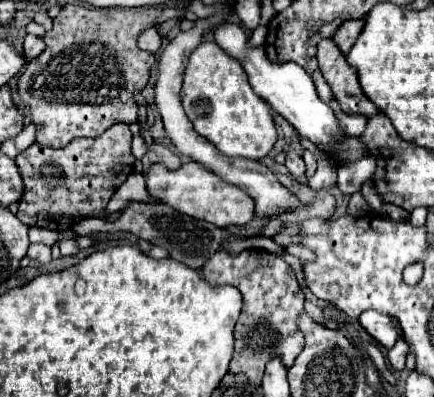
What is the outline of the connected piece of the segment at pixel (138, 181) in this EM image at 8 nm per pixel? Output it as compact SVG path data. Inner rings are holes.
M132 172L128 176L128 180L122 184L122 188L118 188L118 192L112 196L110 204L108 204L108 214L112 212L120 212L124 210L130 202L148 202L148 204L156 204L160 200L152 198L146 190L146 180L142 174Z

